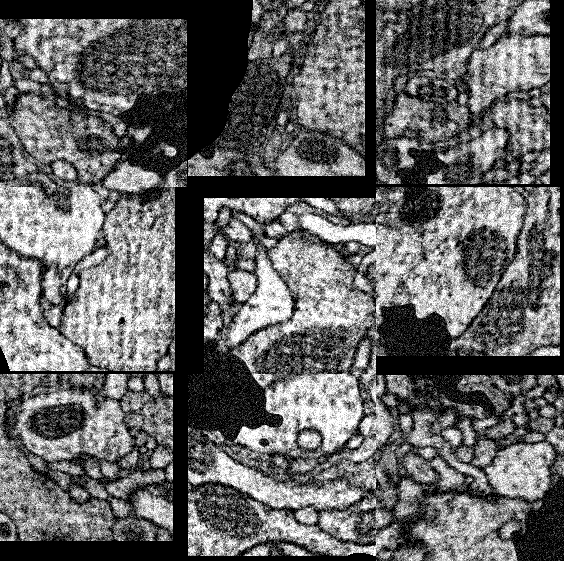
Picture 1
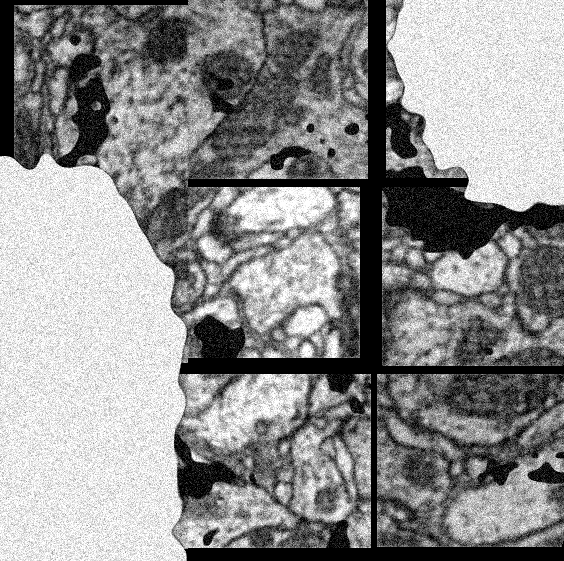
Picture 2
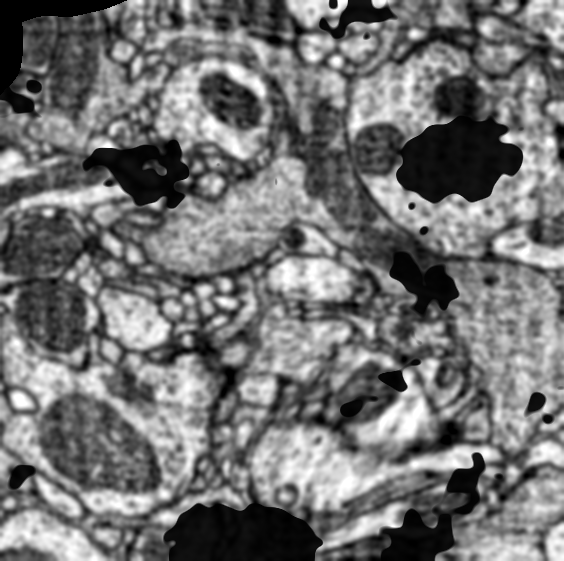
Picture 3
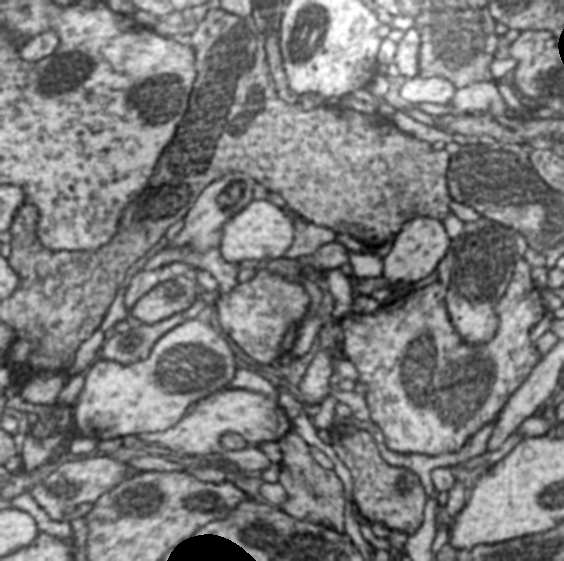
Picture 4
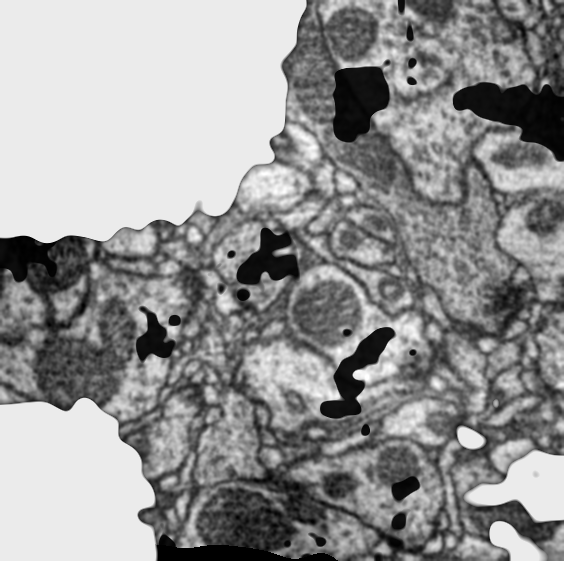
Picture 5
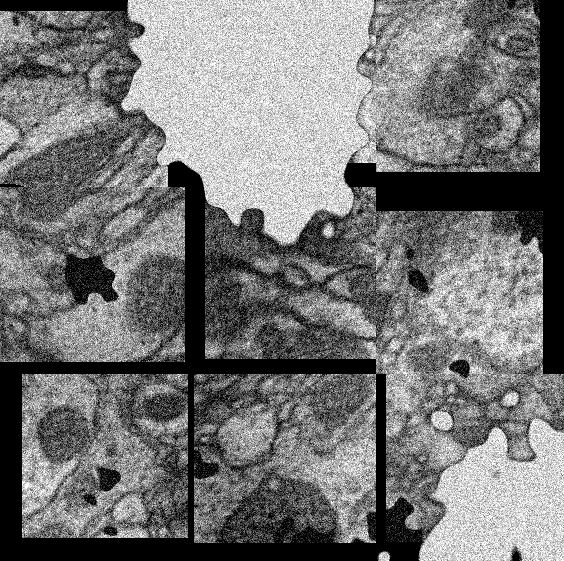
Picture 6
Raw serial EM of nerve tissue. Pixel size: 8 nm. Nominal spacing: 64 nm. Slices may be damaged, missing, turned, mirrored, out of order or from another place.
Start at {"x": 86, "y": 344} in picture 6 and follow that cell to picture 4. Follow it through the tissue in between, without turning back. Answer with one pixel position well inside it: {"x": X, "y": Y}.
{"x": 536, "y": 488}

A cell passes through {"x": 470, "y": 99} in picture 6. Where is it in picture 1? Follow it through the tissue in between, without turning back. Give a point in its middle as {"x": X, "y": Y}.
{"x": 436, "y": 122}

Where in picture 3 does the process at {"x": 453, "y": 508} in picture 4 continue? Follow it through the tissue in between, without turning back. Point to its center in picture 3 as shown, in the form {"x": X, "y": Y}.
{"x": 106, "y": 537}

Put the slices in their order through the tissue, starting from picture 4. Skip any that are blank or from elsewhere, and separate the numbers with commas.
4, 5, 2, 3, 1, 6

